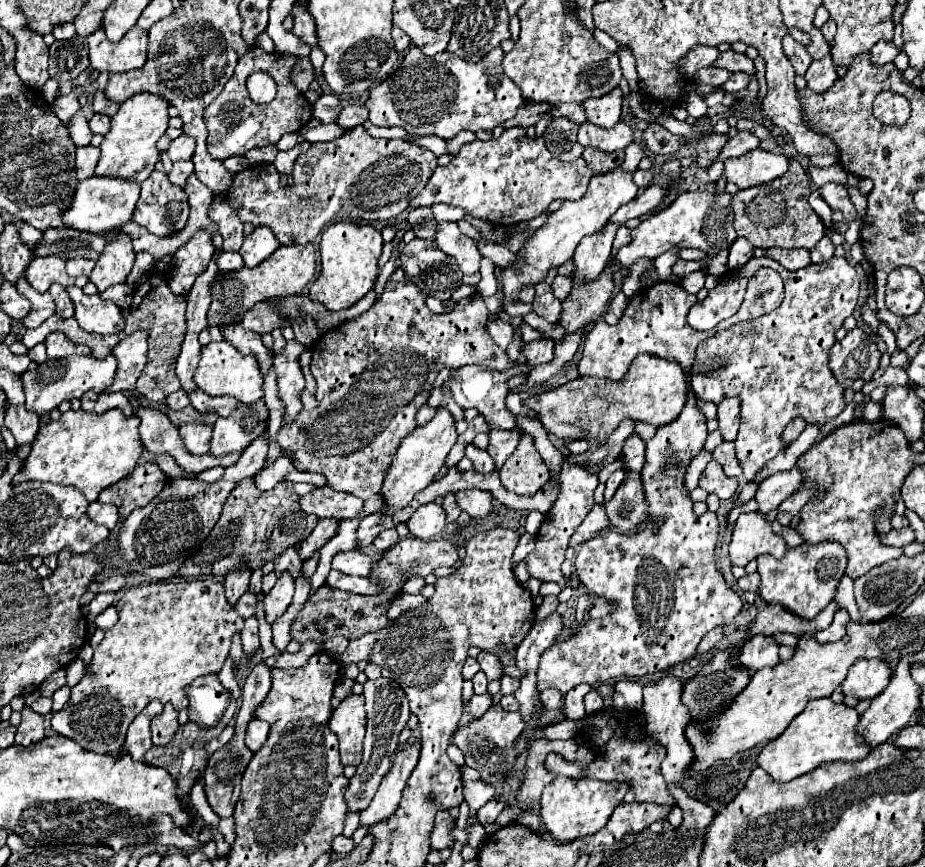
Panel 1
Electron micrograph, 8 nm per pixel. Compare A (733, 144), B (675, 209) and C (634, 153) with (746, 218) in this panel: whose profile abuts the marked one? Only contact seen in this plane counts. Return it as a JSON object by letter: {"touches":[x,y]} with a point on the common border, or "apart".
{"A":"apart","B":{"touches":[733,217]},"C":"apart"}

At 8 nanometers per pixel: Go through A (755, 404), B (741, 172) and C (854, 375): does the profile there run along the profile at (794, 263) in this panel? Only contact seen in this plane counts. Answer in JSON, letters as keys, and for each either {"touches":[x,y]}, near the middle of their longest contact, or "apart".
{"A":{"touches":[782,264]},"B":"apart","C":"apart"}

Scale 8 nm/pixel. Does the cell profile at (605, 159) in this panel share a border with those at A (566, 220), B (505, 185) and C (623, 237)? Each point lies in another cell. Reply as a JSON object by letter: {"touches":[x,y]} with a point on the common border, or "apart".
{"A":{"touches":[607,170]},"B":{"touches":[588,164]},"C":"apart"}

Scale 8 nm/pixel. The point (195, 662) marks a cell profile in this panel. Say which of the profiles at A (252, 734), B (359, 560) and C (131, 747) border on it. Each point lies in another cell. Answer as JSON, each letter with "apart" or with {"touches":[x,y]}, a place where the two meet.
{"A":"apart","B":"apart","C":{"touches":[134,719]}}

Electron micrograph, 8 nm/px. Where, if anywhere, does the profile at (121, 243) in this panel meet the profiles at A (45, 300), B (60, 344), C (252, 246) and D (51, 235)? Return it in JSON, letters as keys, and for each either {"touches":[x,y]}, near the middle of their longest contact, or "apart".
{"A":"apart","B":"apart","C":"apart","D":{"touches":[103,249]}}

